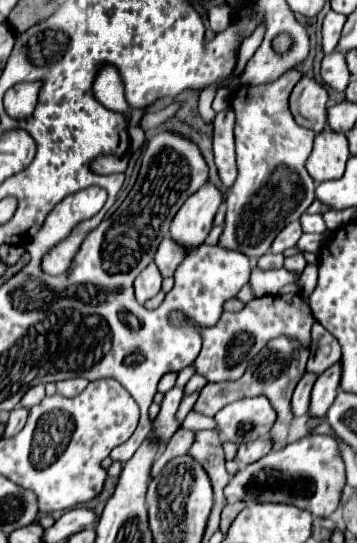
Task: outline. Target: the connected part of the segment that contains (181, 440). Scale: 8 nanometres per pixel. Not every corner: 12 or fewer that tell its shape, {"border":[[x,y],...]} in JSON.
{"border":[[179,428],[169,446],[155,458],[151,477],[171,458],[185,454],[195,442],[193,430]]}

